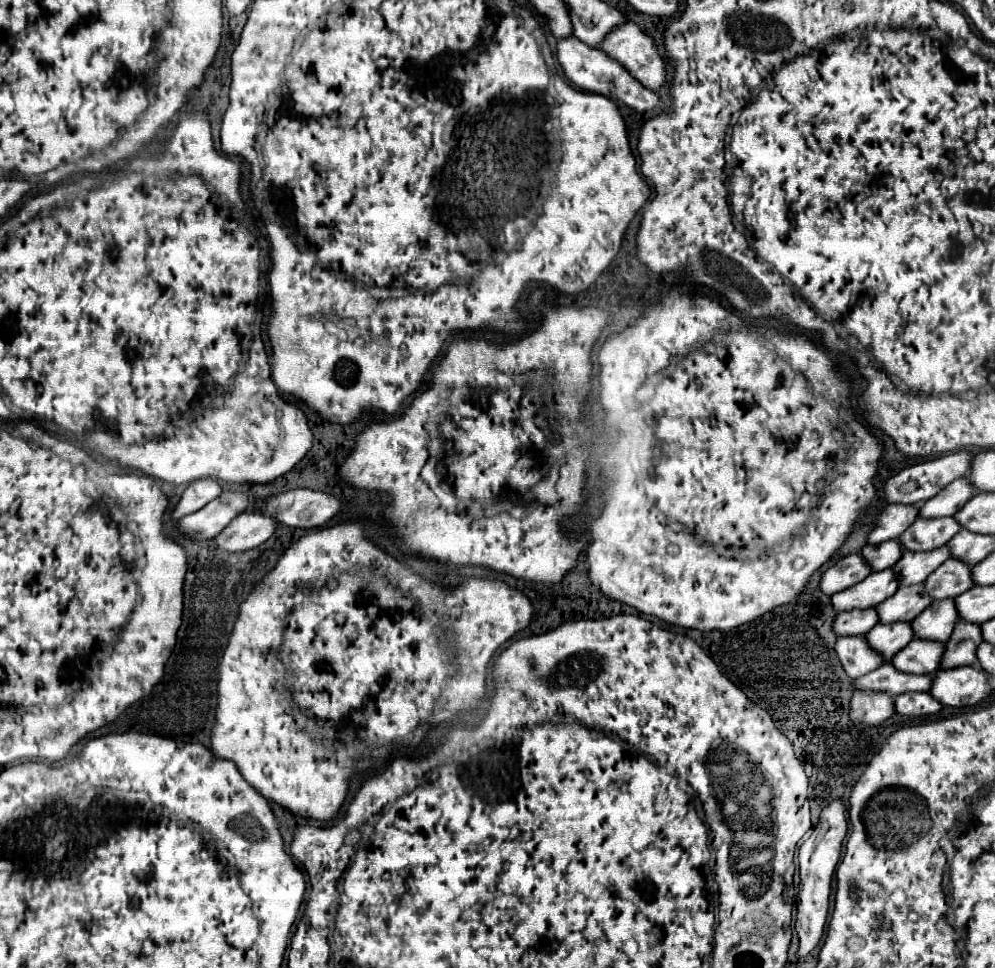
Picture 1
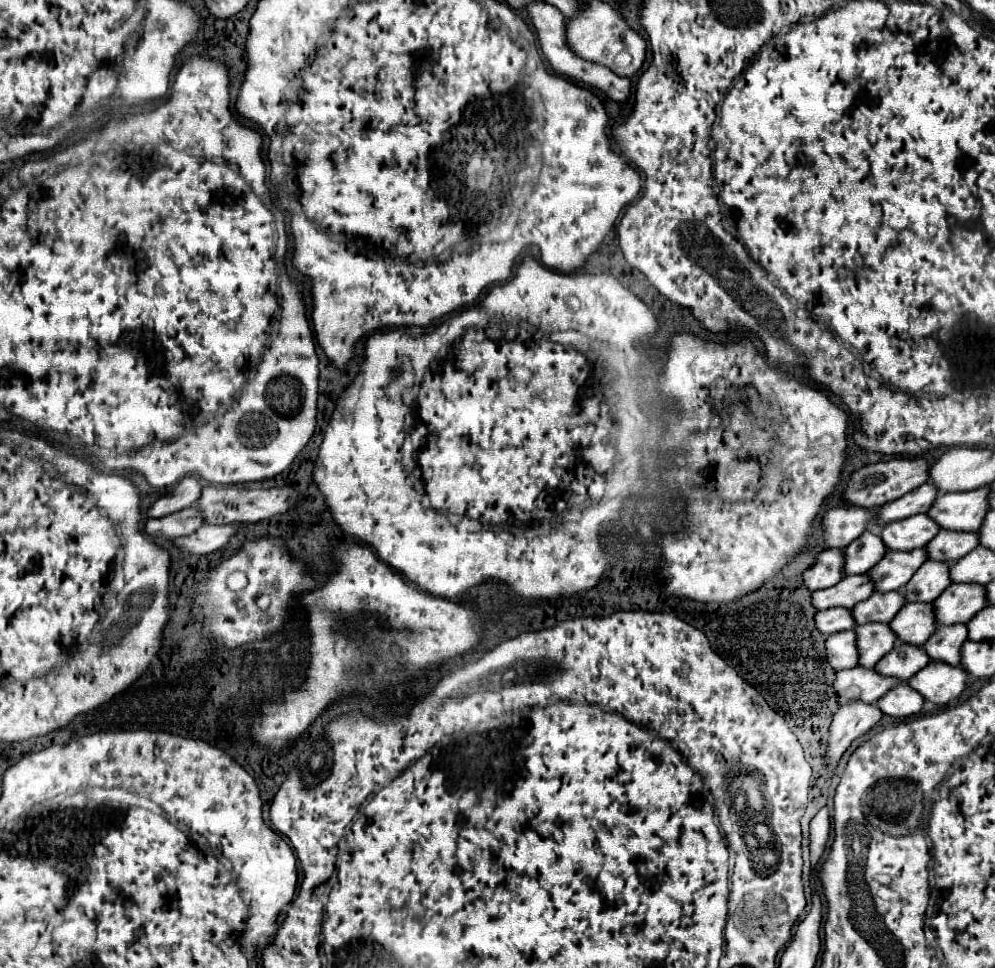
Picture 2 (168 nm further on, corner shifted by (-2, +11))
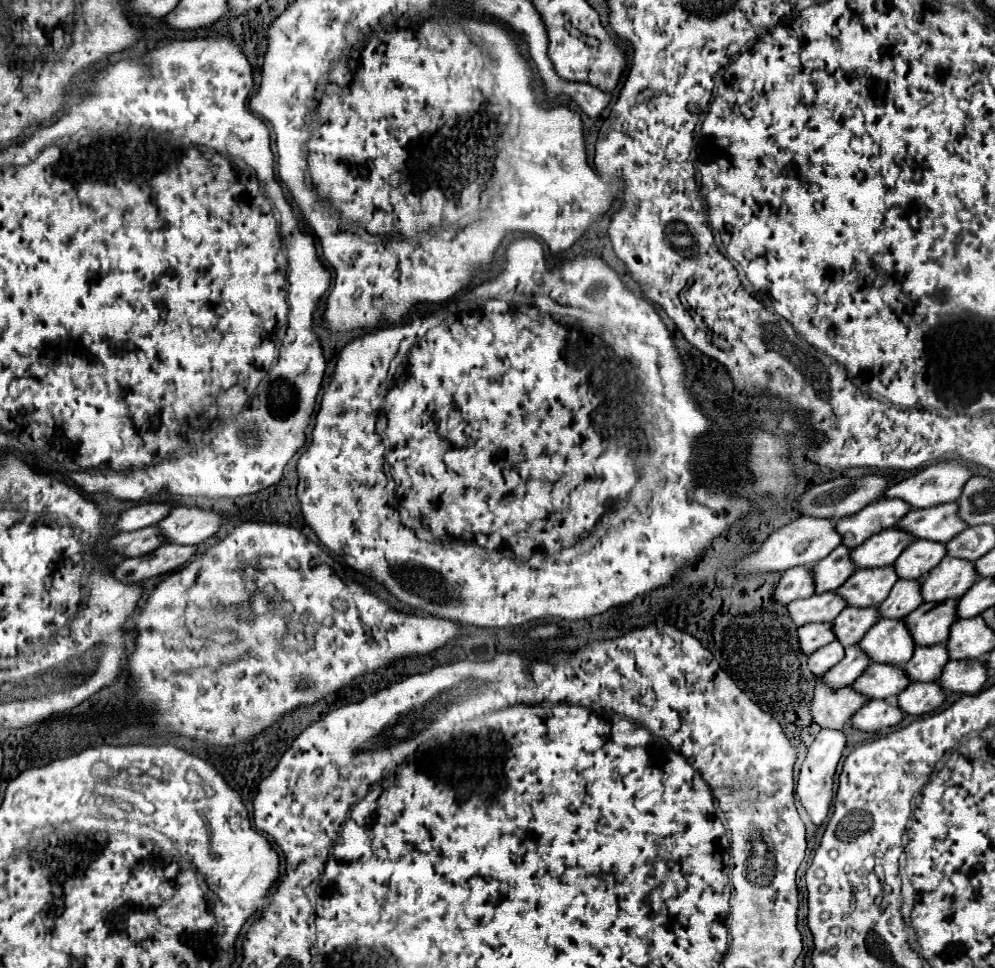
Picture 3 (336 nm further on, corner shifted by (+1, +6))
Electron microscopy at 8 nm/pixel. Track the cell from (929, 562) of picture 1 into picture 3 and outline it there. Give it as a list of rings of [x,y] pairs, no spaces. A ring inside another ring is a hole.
[[[894,567],[856,569],[854,575],[840,589],[836,589],[836,593],[842,595],[852,607],[876,607],[888,597],[896,581],[898,575]]]

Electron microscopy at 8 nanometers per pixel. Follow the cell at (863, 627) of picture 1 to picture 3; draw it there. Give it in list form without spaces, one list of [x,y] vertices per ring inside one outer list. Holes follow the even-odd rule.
[[[808,623],[798,629],[798,637],[804,653],[812,653],[836,639],[836,635],[832,635],[832,623]]]

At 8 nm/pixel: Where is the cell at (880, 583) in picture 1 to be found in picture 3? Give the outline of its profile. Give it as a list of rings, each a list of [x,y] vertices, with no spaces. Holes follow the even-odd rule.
[[[826,591],[826,593],[812,595],[808,599],[792,601],[788,605],[788,613],[790,613],[792,621],[800,627],[806,623],[832,621],[846,607],[848,605],[844,603],[844,599],[840,599],[840,595],[836,595],[836,591]]]

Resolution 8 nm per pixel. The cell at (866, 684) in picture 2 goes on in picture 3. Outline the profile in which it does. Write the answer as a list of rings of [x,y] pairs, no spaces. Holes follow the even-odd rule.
[[[816,687],[814,699],[812,699],[812,719],[820,727],[832,727],[832,729],[844,729],[844,725],[850,723],[852,715],[870,699],[864,699],[862,695],[856,695],[850,687],[842,687],[840,691],[832,691],[830,687]]]

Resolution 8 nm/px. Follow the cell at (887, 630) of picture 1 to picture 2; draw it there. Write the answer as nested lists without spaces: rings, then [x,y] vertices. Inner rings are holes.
[[[867,624],[857,626],[857,652],[859,652],[859,666],[873,668],[887,650],[895,646],[895,634],[887,630],[887,624]]]

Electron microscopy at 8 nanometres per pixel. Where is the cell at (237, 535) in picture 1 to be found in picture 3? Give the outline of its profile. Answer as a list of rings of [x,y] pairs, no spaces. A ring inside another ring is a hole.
[[[164,543],[148,555],[124,559],[116,567],[116,577],[122,581],[144,581],[184,567],[194,555],[196,555],[196,545],[184,547],[176,543]]]

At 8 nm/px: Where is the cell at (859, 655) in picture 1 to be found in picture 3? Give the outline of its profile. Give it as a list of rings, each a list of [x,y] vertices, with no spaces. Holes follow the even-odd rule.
[[[832,641],[810,655],[808,667],[814,675],[824,675],[824,671],[830,671],[842,659],[844,659],[844,647],[840,647],[840,643],[836,643],[836,641]]]

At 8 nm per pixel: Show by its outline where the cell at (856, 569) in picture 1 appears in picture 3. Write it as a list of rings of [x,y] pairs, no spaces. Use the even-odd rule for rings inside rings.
[[[794,567],[784,571],[778,587],[776,587],[776,601],[780,603],[792,603],[796,599],[804,599],[814,595],[814,575],[810,567]]]

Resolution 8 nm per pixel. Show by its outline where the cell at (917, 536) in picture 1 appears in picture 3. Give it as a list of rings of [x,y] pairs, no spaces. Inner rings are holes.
[[[892,527],[892,529],[880,531],[880,533],[872,535],[870,539],[866,539],[860,547],[856,547],[852,551],[852,559],[858,569],[894,565],[894,561],[900,557],[900,553],[910,543],[914,543],[912,535]]]

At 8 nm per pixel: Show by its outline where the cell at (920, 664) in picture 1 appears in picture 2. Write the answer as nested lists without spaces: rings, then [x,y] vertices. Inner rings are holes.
[[[895,644],[895,648],[875,664],[875,672],[881,676],[897,678],[899,682],[907,682],[927,664],[929,664],[929,658],[923,654],[919,646]]]

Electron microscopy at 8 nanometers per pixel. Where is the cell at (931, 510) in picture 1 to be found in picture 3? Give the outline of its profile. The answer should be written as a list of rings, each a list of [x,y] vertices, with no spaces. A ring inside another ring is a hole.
[[[880,499],[862,511],[844,517],[836,523],[838,533],[842,535],[842,543],[846,547],[862,545],[870,535],[876,535],[884,529],[890,529],[902,519],[912,507],[902,499]]]

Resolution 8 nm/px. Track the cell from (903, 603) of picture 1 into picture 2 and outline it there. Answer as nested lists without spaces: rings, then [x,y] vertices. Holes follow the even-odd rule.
[[[891,592],[891,594],[871,594],[867,600],[855,604],[851,608],[855,624],[869,624],[869,622],[881,622],[887,624],[899,608],[903,606],[903,594],[901,592]]]

